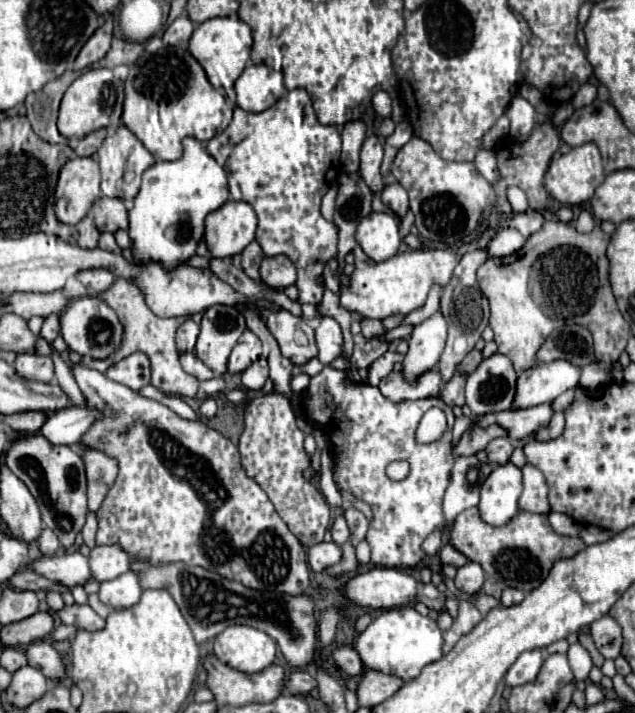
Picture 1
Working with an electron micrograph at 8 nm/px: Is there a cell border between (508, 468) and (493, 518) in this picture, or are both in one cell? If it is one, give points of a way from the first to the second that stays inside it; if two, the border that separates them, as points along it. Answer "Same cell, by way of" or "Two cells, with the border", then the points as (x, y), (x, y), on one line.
Same cell, by way of (491, 510)

